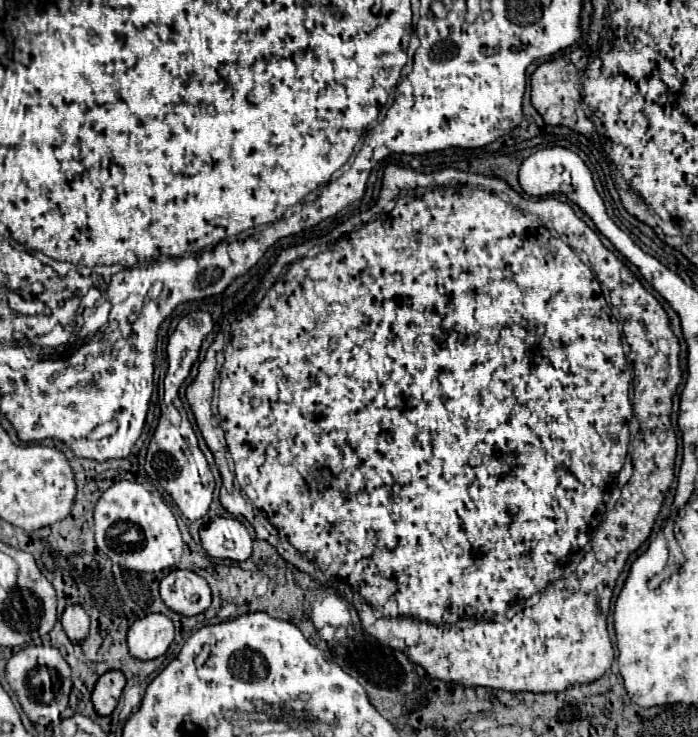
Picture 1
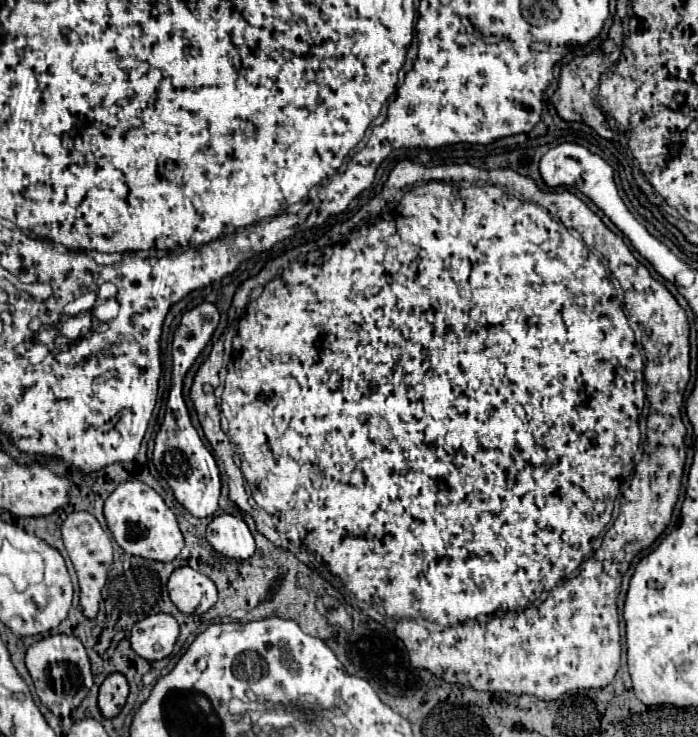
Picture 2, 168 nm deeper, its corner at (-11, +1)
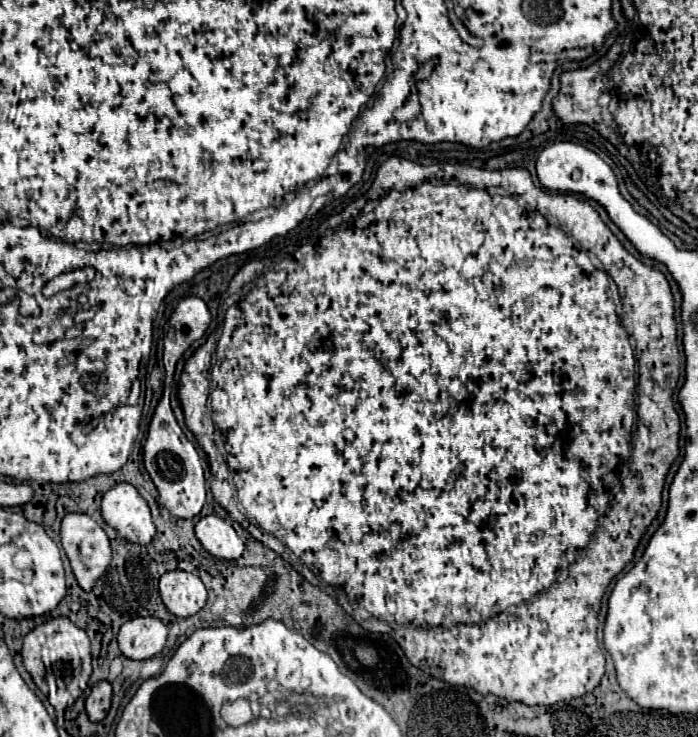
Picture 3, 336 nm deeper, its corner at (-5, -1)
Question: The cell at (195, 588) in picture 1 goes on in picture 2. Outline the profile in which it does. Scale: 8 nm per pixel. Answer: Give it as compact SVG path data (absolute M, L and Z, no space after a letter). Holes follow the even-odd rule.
M191 567L175 569L167 581L167 591L181 613L201 615L217 601L215 583Z

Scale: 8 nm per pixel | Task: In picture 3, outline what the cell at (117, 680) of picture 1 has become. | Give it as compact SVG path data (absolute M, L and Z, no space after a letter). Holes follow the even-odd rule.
M99 681L93 689L91 695L85 701L87 715L91 721L101 721L105 719L109 707L111 707L111 697L113 697L113 687L109 681Z

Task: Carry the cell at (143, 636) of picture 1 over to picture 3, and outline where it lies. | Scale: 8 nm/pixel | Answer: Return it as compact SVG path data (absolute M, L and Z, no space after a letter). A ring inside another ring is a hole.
M137 617L121 625L119 649L129 659L149 659L163 651L167 627L157 617Z

